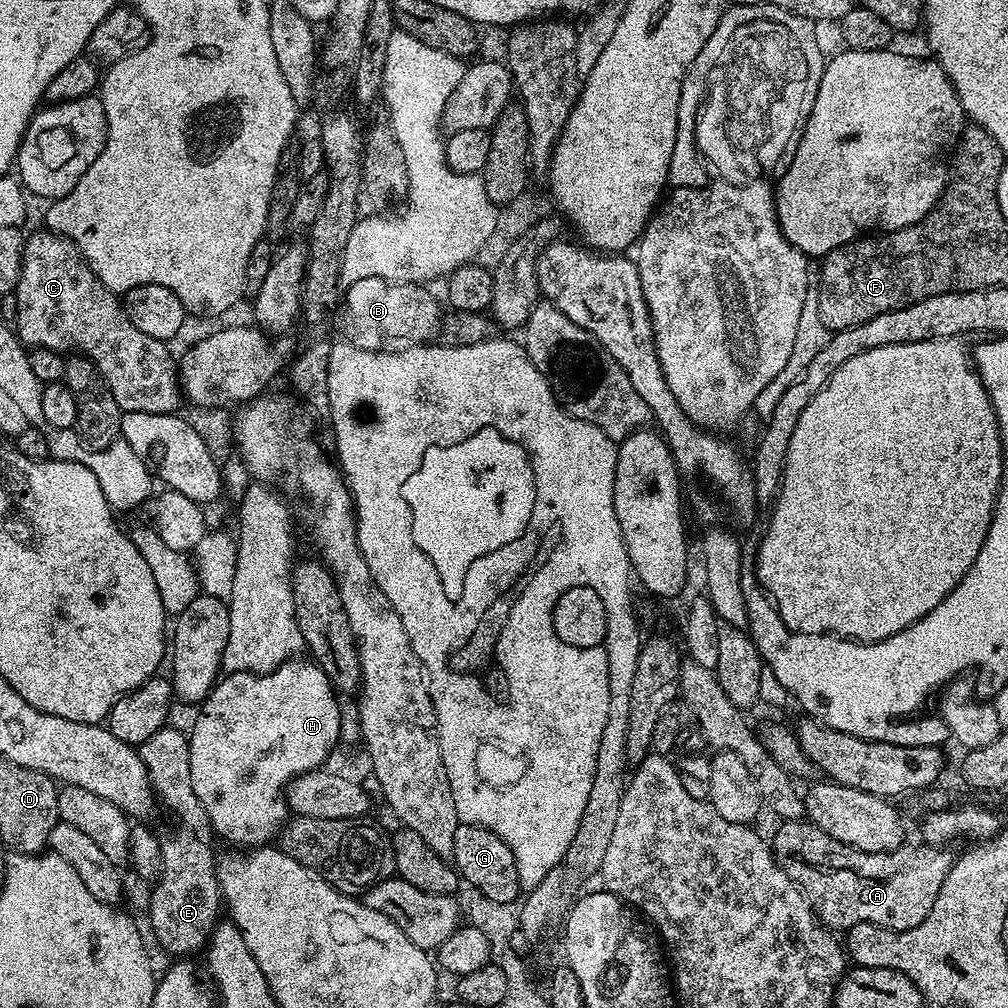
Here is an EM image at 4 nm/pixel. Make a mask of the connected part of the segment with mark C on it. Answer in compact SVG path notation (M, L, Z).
M41 230L31 237L30 235L24 242L24 253L21 255L21 272L17 280L14 291L14 299L16 298L16 324L14 320L14 331L20 338L21 344L32 348L49 348L52 352L64 352L63 354L76 353L87 359L88 363L94 365L98 370L98 374L104 380L104 385L108 387L108 392L114 394L114 402L118 402L121 413L126 412L145 412L146 414L176 414L181 411L182 393L180 390L180 378L178 375L178 364L168 353L169 345L158 338L150 338L150 334L142 334L142 330L138 330L138 326L134 326L134 322L130 322L130 318L124 312L124 306L121 297L117 293L110 291L88 264L87 260L80 255L80 249L76 247L72 241L64 236L58 236L54 232Z

